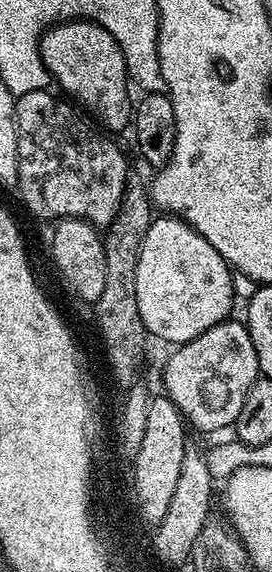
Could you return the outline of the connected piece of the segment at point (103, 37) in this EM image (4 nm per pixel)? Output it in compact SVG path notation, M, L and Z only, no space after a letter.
M62 20L50 26L41 35L41 59L55 82L66 90L64 93L78 107L86 106L106 126L106 131L121 130L130 125L135 106L132 101L129 103L131 83L125 70L123 52L115 36L111 36L111 32L104 30L99 23Z

